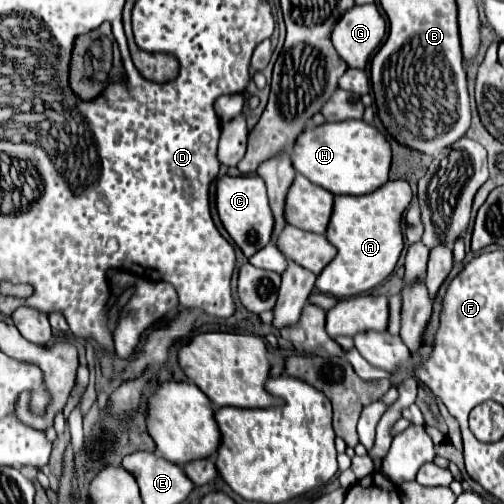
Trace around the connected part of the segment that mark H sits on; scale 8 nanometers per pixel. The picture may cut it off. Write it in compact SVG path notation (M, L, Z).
M339 121L339 123L323 123L313 127L311 131L303 131L299 141L293 147L293 167L297 173L305 175L311 183L321 185L333 195L367 195L389 181L389 165L391 165L391 145L383 133L379 133L373 125L365 121Z

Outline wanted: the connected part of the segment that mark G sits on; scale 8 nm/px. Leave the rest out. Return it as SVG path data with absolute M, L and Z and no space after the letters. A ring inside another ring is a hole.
M355 5L331 33L339 57L351 69L365 69L367 61L385 37L385 19L375 5Z

